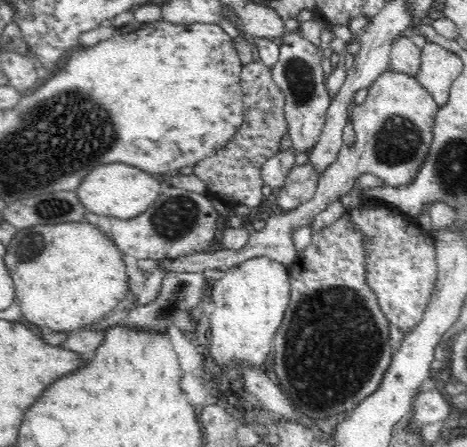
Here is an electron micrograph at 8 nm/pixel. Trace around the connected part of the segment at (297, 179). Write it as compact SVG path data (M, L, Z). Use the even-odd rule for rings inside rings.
M310 162L300 166L295 164L279 190L276 208L293 211L306 204L314 198L318 180L319 175Z

